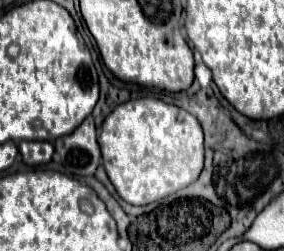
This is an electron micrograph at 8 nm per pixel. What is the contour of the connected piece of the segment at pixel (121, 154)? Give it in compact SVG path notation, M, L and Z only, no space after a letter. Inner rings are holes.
M157 98L119 104L103 120L99 148L105 172L117 194L135 206L157 202L189 186L203 170L203 132L199 122L183 108Z

